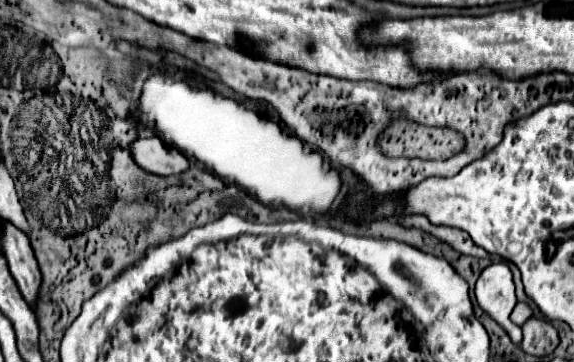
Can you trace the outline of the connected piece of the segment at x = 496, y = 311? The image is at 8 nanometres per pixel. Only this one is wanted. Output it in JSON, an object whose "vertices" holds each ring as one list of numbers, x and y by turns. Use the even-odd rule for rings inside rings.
{"vertices":[[497,262,487,266,475,286,475,296,479,306,497,320,509,334,509,338,519,344,521,342,521,328,509,320,509,314,517,302,515,286,511,270,505,262]]}

